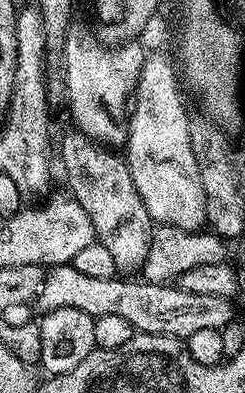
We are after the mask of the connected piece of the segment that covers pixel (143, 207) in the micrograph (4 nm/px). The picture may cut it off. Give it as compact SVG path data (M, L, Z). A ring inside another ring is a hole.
M72 133L63 135L61 142L59 138L59 150L61 146L59 166L60 169L61 166L65 169L65 182L69 185L70 190L68 190L68 193L73 201L78 202L83 208L83 212L87 212L87 216L91 216L94 239L101 242L103 248L107 248L107 252L111 252L118 271L140 271L142 264L147 260L147 248L151 248L151 236L155 223L153 217L147 212L147 204L143 204L143 196L139 196L139 192L135 188L135 180L131 180L129 166L125 163L124 157L120 155L113 156L112 151L98 146L85 134Z

